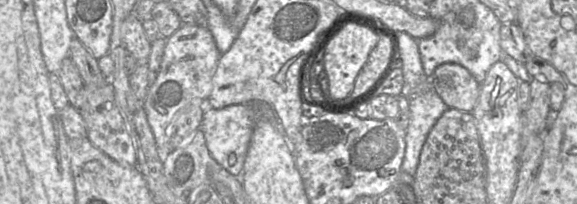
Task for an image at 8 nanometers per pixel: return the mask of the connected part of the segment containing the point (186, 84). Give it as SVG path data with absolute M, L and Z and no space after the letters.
M182 24L173 35L167 38L158 76L155 82L148 88L146 98L143 101L148 123L153 132L157 147L162 154L170 152L167 149L169 132L176 114L195 99L203 101L208 99L212 90L212 77L220 56L221 54L217 49L215 40L206 26Z

